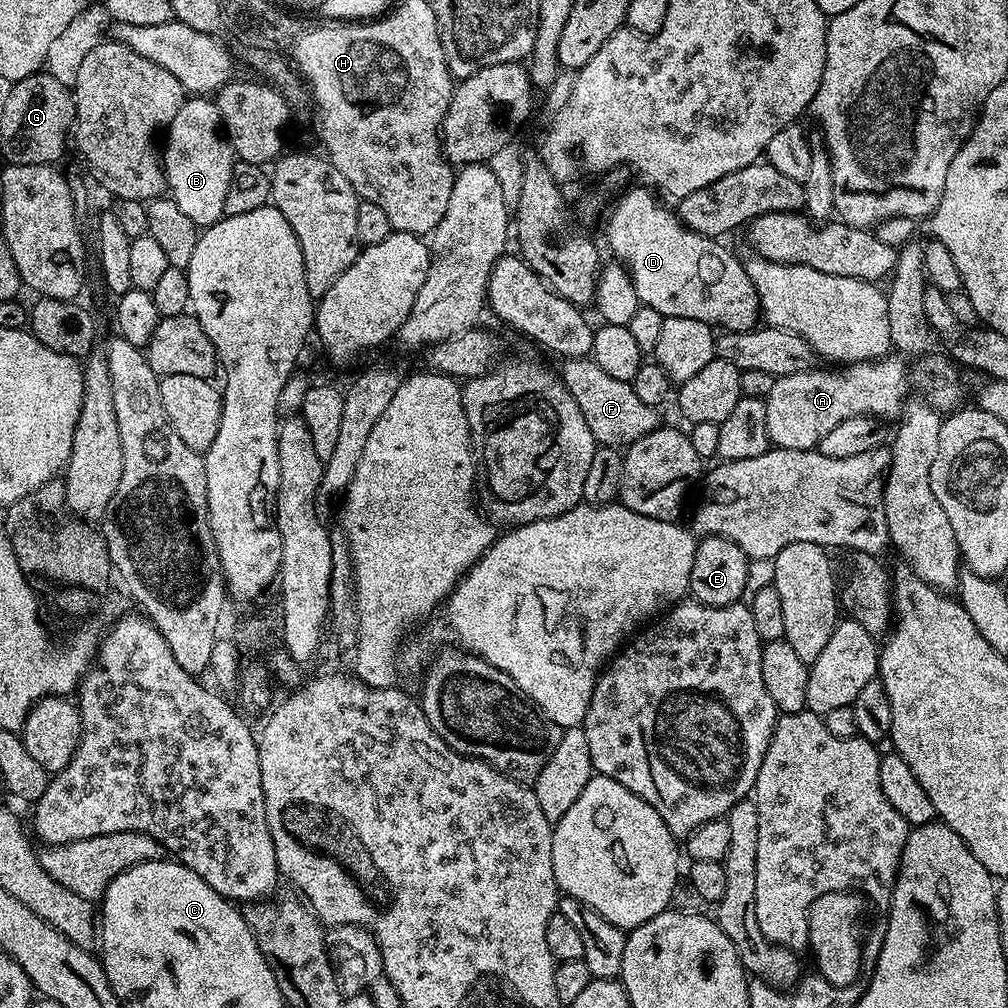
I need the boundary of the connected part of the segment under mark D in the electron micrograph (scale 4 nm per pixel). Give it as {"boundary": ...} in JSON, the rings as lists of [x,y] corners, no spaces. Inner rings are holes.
{"boundary":[[[632,188],[612,208],[608,216],[608,248],[615,259],[628,269],[636,296],[641,304],[658,310],[658,314],[670,318],[698,318],[698,322],[711,324],[713,329],[725,332],[751,332],[761,319],[760,300],[754,290],[754,282],[746,274],[741,257],[723,248],[719,239],[703,236],[690,230],[672,212],[656,200],[644,188]]]}

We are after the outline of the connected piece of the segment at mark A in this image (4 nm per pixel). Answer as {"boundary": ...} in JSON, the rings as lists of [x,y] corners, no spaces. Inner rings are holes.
{"boundary":[[[889,354],[879,360],[867,360],[861,364],[849,364],[841,367],[840,372],[827,372],[824,368],[813,366],[805,372],[777,376],[770,394],[764,397],[766,406],[766,430],[768,439],[775,447],[789,448],[799,452],[815,449],[842,418],[851,416],[875,416],[885,422],[891,421],[891,416],[899,417],[906,407],[908,396],[908,368],[899,355]]]}

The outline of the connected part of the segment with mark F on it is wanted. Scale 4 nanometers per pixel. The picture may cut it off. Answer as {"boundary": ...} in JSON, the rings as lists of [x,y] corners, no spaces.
{"boundary":[[[590,358],[564,360],[561,365],[558,368],[560,382],[570,398],[578,402],[578,410],[582,410],[582,418],[586,418],[586,426],[590,426],[590,434],[594,434],[597,445],[620,450],[661,427],[662,420],[656,413],[659,411],[653,405],[642,402],[642,398],[634,394],[629,381],[610,378],[610,374],[606,374],[606,370]]]}

